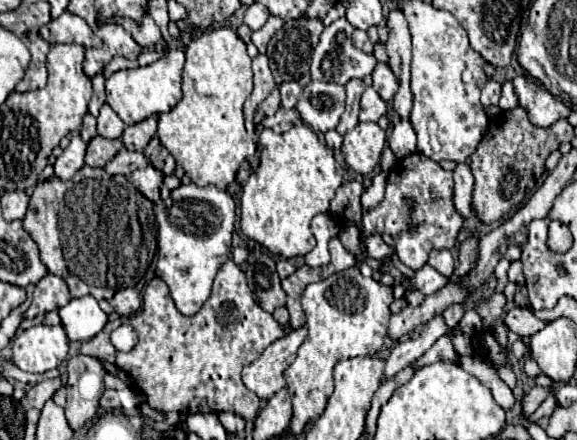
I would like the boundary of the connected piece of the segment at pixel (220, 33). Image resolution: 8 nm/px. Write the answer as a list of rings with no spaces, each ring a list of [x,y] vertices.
[[[214,27],[210,35],[202,35],[186,47],[182,93],[184,97],[174,109],[158,115],[160,143],[192,183],[226,189],[236,179],[242,161],[257,151],[256,141],[247,138],[242,115],[244,101],[252,93],[252,59],[232,27]]]

